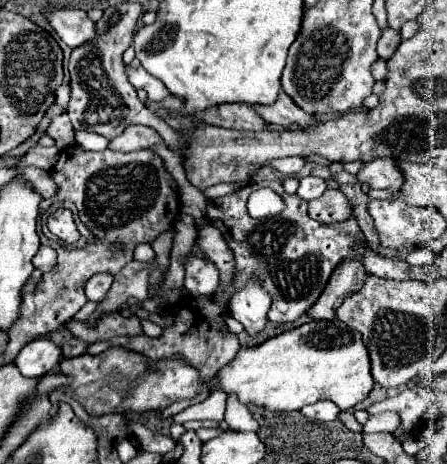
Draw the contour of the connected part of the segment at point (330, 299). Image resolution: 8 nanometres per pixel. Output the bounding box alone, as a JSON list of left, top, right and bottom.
[307,258,369,320]

